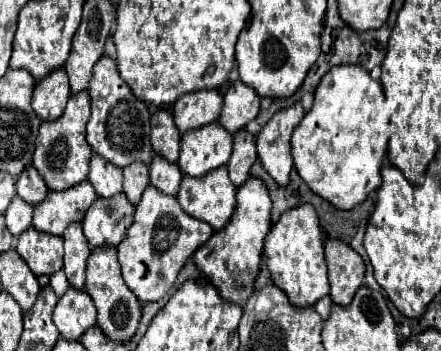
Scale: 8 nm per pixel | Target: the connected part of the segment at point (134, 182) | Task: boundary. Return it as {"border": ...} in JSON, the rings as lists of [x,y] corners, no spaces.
{"border":[[[134,162],[122,168],[124,172],[124,194],[130,198],[132,204],[138,204],[144,188],[148,186],[148,164]]]}

